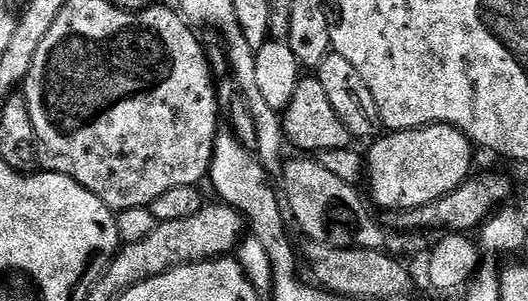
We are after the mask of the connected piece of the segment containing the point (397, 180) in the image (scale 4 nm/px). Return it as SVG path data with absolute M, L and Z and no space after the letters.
M429 123L427 127L414 127L410 131L391 131L375 138L370 145L370 152L364 155L364 179L370 182L373 206L382 207L383 212L428 205L455 191L472 175L470 166L474 163L475 144L460 129L446 123Z

